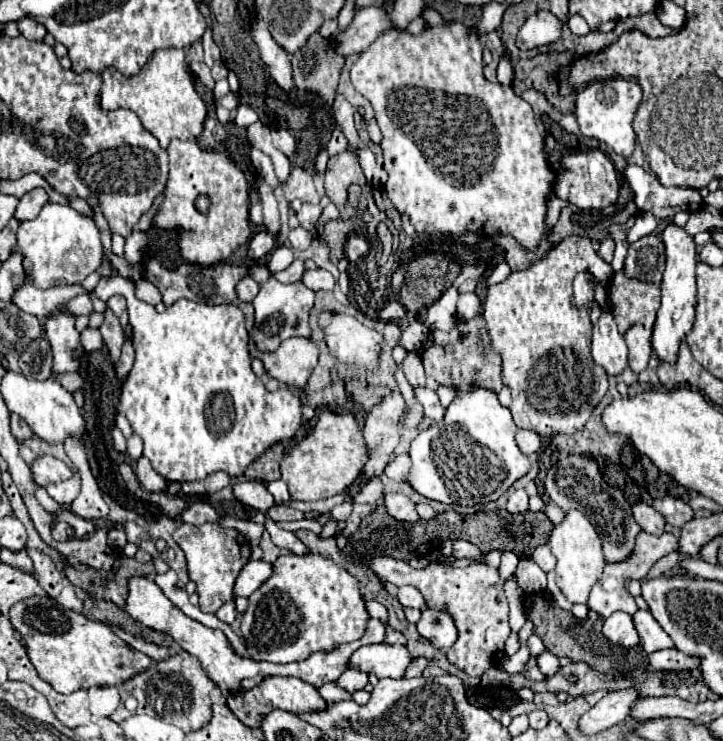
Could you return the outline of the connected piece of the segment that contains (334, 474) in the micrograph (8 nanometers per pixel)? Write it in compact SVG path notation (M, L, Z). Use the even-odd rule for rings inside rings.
M325 408L319 414L315 428L281 460L281 478L289 486L293 500L323 500L335 494L345 494L363 472L367 460L369 448L363 440L363 424L357 416L353 412Z

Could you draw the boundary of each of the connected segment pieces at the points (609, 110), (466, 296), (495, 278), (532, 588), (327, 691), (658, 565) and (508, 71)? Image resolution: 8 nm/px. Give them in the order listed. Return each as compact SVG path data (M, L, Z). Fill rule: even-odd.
M611 78L603 82L595 80L595 82L589 82L585 90L577 94L575 118L585 136L597 138L599 142L611 146L617 154L629 158L635 146L635 132L631 128L631 122L639 102L641 102L641 88L635 80L623 80L623 78Z
M463 292L463 294L459 294L457 314L465 316L465 320L469 320L469 318L473 318L479 310L481 310L481 304L479 304L479 298L477 298L475 292Z
M503 260L503 262L499 262L499 264L493 268L493 272L491 272L491 276L487 278L487 282L489 282L489 284L497 284L497 282L505 280L505 276L509 276L509 272L511 272L511 268L509 268L509 264Z
M521 558L517 566L517 582L525 592L543 592L547 586L545 572L531 560L531 558Z
M335 682L323 684L323 686L319 688L319 694L321 694L321 698L323 698L325 702L339 702L339 700L349 700L349 698L351 698L351 694L349 694L347 690L339 688Z
M672 552L661 559L659 559L648 572L647 576L649 578L656 578L657 576L662 575L666 571L671 570L677 565L679 561L678 552Z
M501 60L499 62L499 68L497 68L497 80L501 82L501 84L505 84L505 86L509 86L511 84L511 80L514 79L515 70L513 64L511 62L507 62L507 60Z

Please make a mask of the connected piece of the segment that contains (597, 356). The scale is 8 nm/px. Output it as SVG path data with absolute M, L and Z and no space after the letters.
M601 310L599 322L593 326L591 356L595 364L601 364L611 376L621 374L627 368L627 346L617 332L617 324L609 310Z

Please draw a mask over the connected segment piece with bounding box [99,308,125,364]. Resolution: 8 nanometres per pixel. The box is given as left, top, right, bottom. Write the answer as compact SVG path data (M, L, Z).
M109 308L105 310L105 322L101 324L99 330L101 330L103 340L105 340L105 346L109 350L109 358L115 364L119 360L121 348L125 344L125 336L123 336L123 328L121 328L117 316L113 316L113 312L109 312Z

